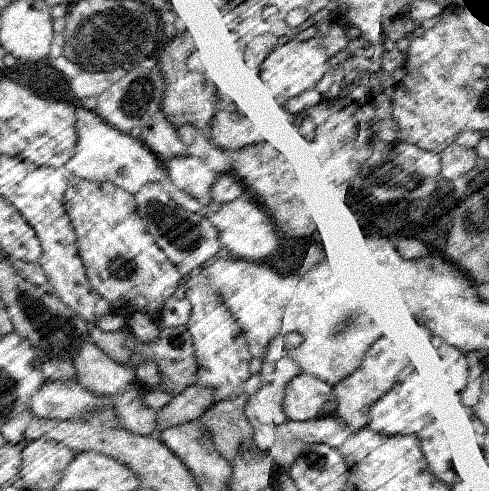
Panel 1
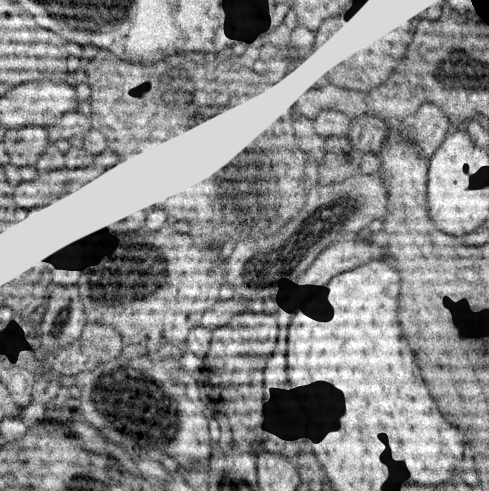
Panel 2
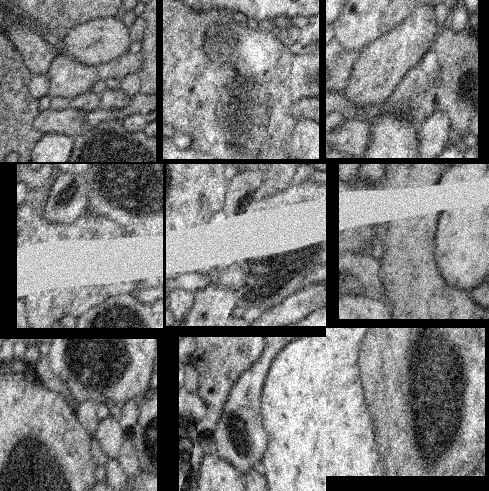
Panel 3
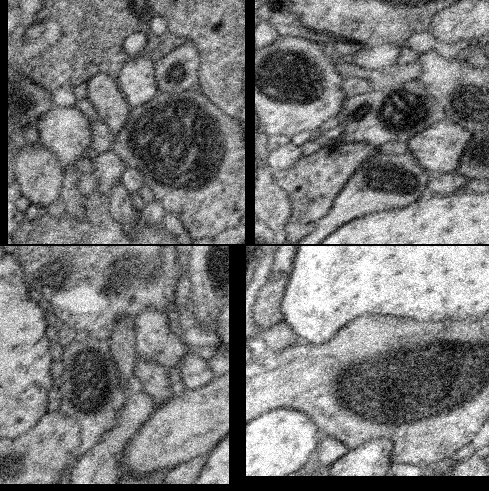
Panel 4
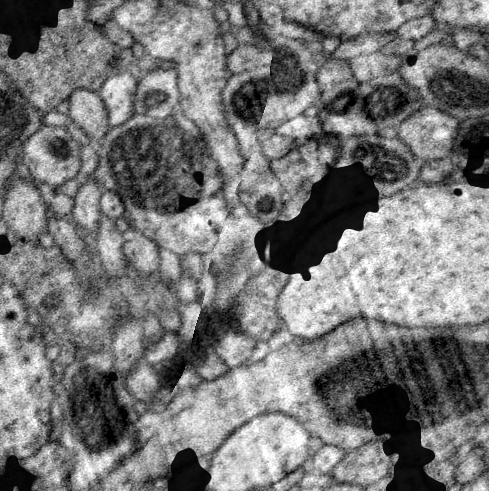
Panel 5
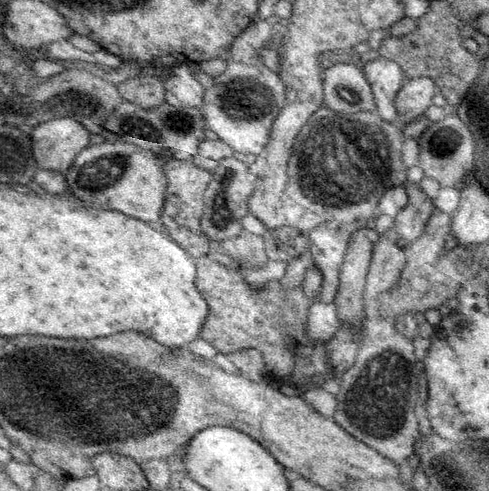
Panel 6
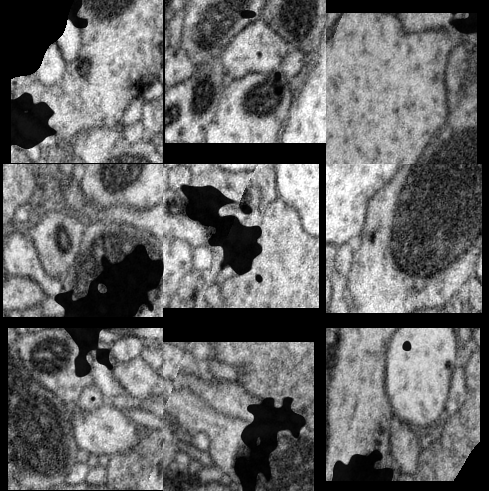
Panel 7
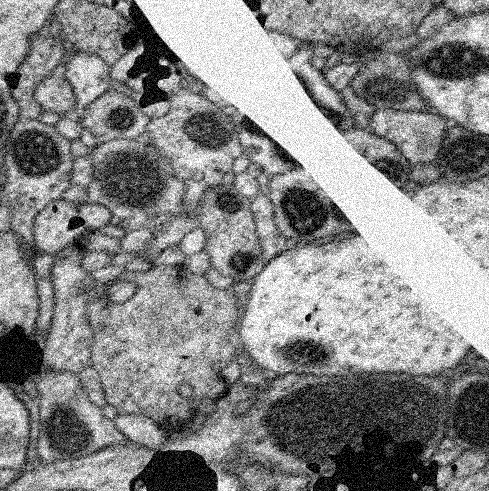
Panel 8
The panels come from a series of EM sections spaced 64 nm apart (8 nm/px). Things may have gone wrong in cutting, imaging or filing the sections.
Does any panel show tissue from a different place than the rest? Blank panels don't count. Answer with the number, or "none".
1

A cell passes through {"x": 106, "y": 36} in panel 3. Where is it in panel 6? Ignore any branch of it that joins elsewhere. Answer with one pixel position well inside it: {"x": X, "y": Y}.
{"x": 476, "y": 216}

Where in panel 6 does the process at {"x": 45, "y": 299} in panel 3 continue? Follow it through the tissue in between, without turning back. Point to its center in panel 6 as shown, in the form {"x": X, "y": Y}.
{"x": 331, "y": 13}

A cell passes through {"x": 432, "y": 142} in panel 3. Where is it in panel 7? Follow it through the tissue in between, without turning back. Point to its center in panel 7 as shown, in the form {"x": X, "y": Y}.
{"x": 405, "y": 444}

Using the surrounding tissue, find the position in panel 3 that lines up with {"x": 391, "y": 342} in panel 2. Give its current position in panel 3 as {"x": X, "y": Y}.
{"x": 351, "y": 385}

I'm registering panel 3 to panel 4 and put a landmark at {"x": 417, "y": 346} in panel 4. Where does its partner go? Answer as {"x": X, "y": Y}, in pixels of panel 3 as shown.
{"x": 399, "y": 393}

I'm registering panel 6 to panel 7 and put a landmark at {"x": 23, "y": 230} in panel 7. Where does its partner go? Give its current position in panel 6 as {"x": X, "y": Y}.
{"x": 365, "y": 62}

